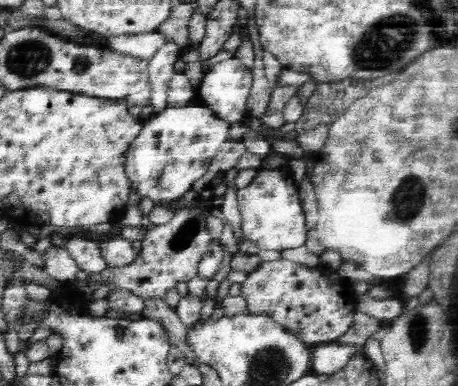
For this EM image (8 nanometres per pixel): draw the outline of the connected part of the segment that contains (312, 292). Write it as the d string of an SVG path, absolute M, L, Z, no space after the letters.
M278 259L262 262L262 265L248 273L248 279L241 284L241 296L247 302L247 309L256 314L266 314L276 323L287 328L292 334L300 336L311 345L335 343L348 331L357 307L356 297L348 289L339 274L323 273L303 265Z

